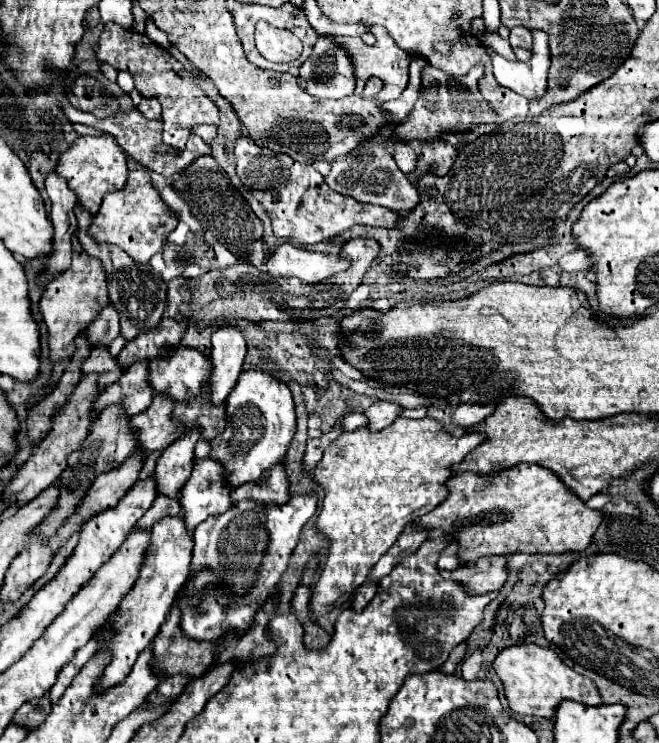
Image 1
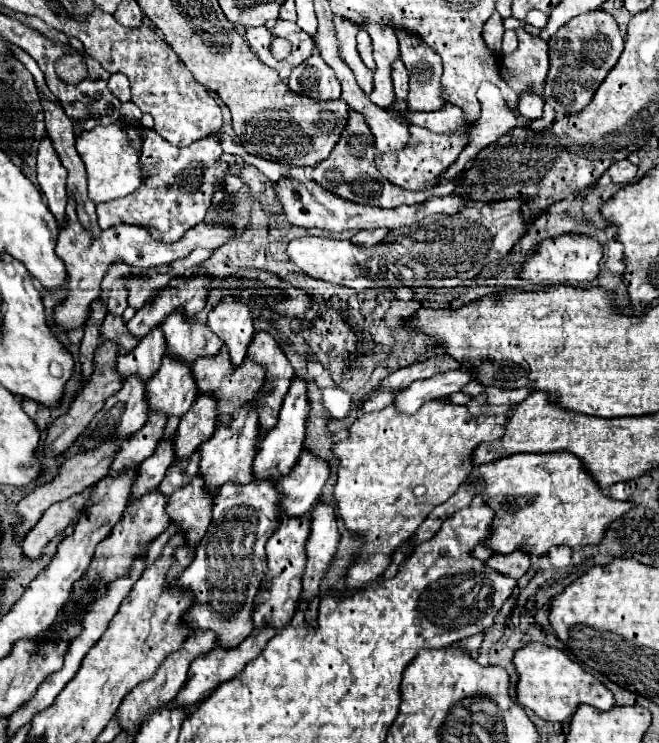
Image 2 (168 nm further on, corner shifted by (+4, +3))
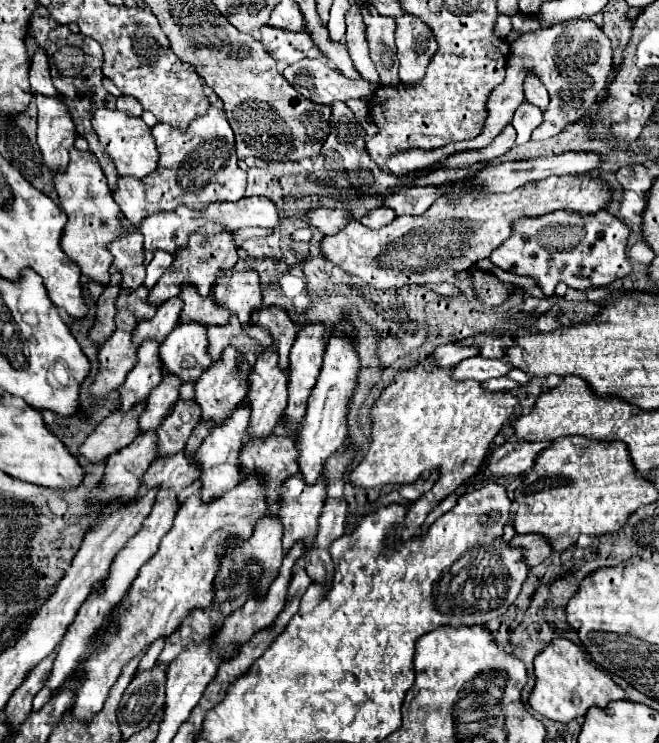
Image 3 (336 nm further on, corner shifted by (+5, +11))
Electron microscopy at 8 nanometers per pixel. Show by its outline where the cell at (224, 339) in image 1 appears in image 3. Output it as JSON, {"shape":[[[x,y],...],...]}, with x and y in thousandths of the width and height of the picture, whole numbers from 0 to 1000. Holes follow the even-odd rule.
{"shape":[[[373,363],[334,371],[328,385],[322,385],[322,401],[331,412],[352,420],[367,433],[367,441],[376,444],[379,436],[370,431],[379,431],[379,423],[398,415],[398,390],[392,369],[385,363]]]}

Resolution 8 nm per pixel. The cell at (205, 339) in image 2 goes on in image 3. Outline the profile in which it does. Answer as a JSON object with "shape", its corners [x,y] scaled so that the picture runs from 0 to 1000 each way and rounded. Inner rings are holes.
{"shape":[[[279,385],[273,393],[273,401],[279,406],[273,420],[273,433],[300,433],[307,439],[340,439],[346,433],[346,425],[340,415],[331,415],[319,398],[303,398],[294,385]]]}

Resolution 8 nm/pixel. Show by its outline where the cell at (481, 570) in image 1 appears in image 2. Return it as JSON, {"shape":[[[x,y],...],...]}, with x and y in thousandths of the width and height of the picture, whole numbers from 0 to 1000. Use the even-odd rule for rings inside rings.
{"shape":[[[781,740],[775,746],[751,746],[739,754],[739,759],[775,778],[791,778],[806,764],[806,751],[794,740]]]}

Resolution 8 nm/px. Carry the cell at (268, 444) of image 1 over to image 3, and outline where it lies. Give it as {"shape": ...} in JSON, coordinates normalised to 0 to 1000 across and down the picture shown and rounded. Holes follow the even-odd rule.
{"shape":[[[407,412],[407,415],[385,420],[382,436],[410,447],[416,466],[422,468],[422,479],[425,479],[422,493],[428,498],[434,498],[437,495],[437,479],[440,479],[440,471],[443,471],[443,463],[449,458],[449,447],[452,447],[449,439],[443,436],[443,431],[437,428],[437,423],[428,415]]]}

